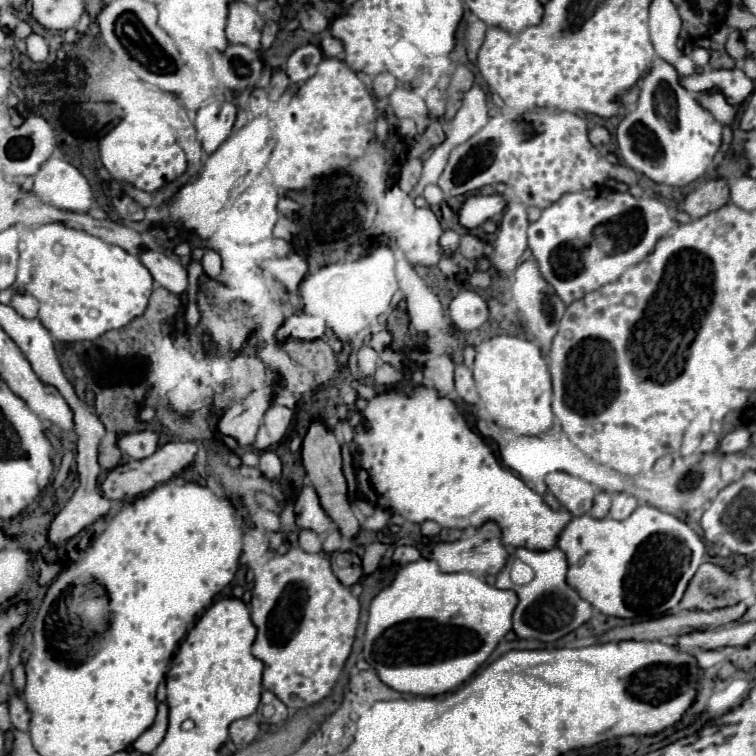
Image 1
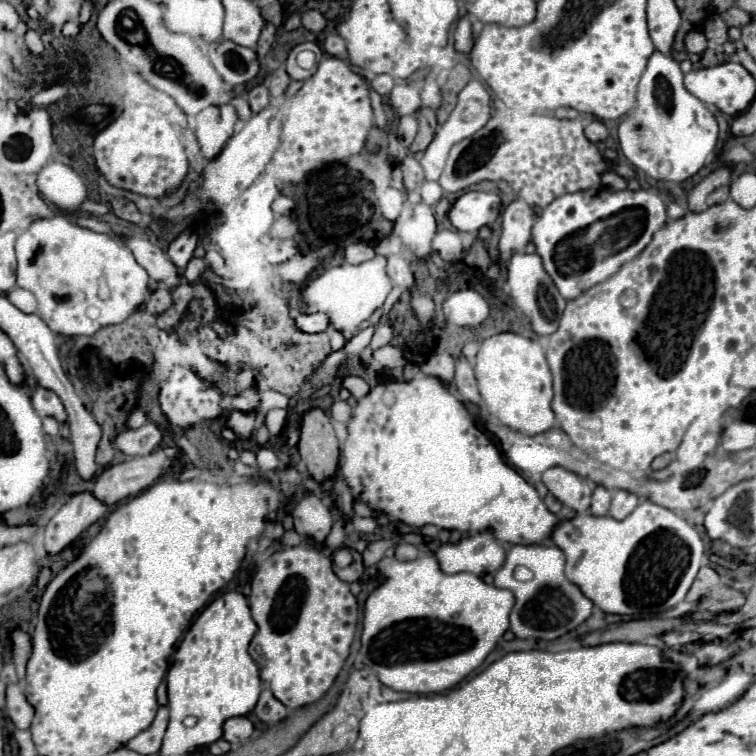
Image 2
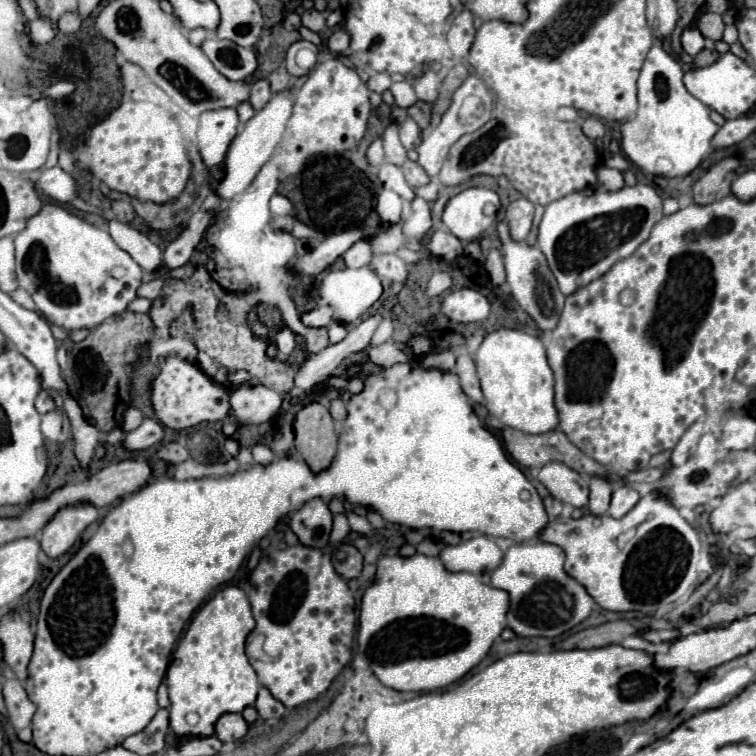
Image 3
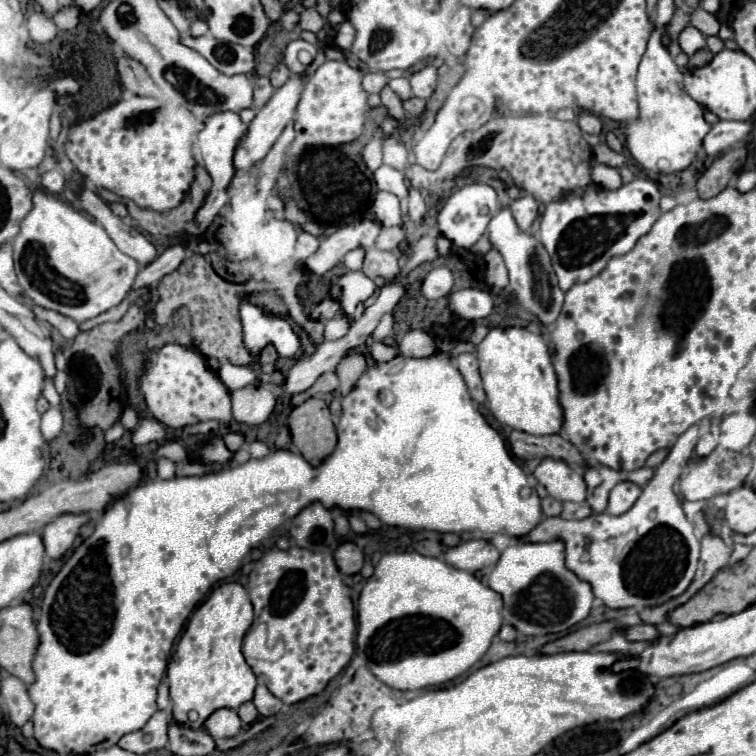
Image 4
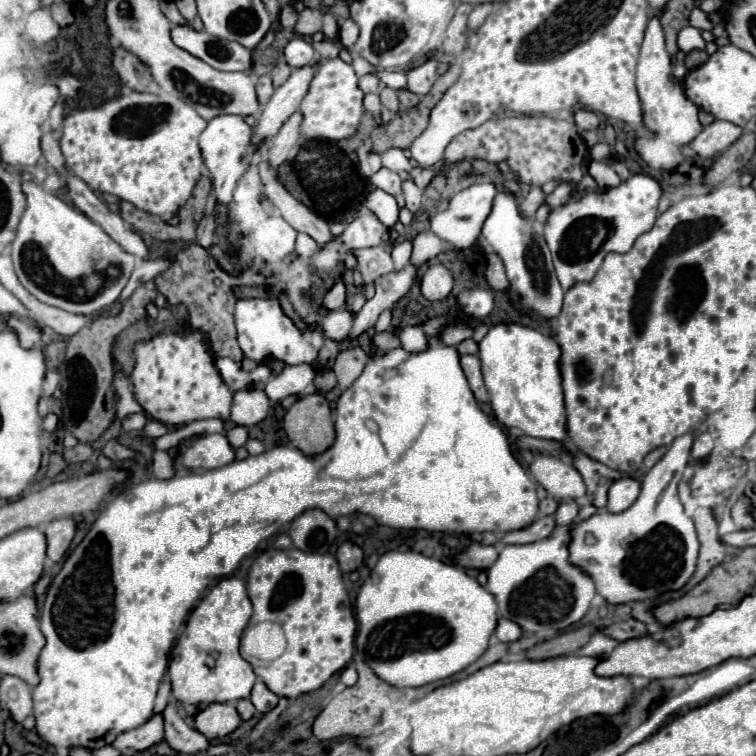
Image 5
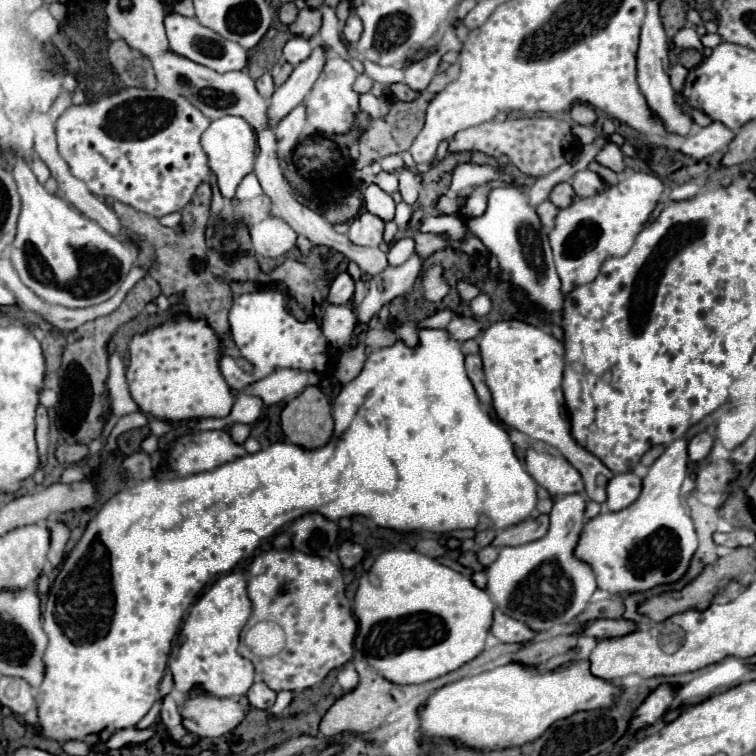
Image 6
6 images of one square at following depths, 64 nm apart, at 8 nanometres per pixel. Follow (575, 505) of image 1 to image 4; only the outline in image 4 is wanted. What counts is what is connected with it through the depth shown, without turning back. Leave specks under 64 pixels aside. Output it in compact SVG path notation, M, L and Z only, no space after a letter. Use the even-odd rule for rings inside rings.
M542 460L534 472L534 478L552 498L560 502L586 500L586 482L582 472L570 464L564 464L562 460Z

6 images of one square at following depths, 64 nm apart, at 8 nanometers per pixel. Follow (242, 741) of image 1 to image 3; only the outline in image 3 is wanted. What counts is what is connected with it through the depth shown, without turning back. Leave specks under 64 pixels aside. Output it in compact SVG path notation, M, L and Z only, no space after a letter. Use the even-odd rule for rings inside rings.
M228 714L216 722L216 736L222 742L236 742L248 734L248 722L242 714Z

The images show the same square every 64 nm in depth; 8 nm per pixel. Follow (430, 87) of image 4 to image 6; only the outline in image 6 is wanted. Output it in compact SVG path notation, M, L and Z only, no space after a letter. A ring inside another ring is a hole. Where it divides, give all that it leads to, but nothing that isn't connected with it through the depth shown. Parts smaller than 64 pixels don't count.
M432 52L430 56L426 56L424 60L420 62L414 62L410 66L404 68L404 74L406 74L406 84L416 90L416 92L424 92L430 84L430 80L434 78L436 70L438 70L438 64L440 64L440 52Z

